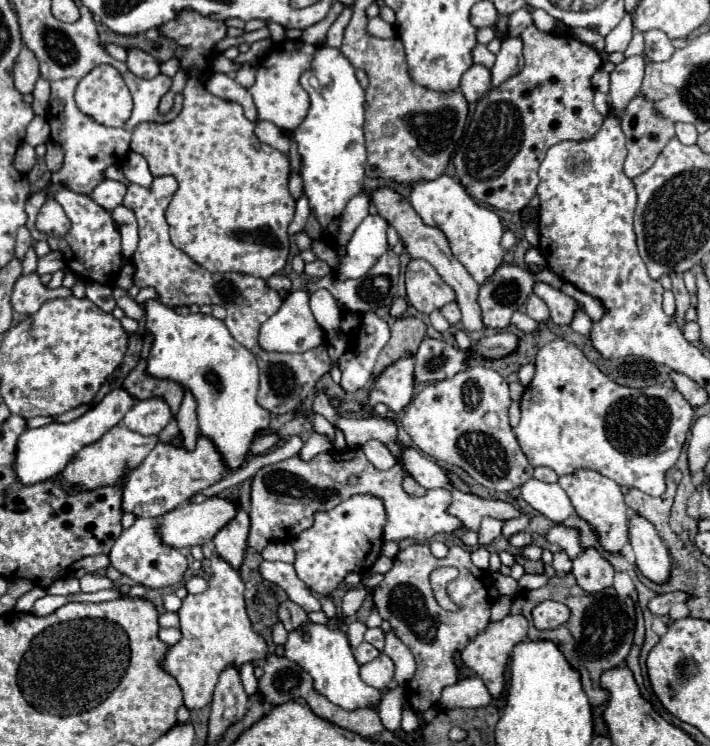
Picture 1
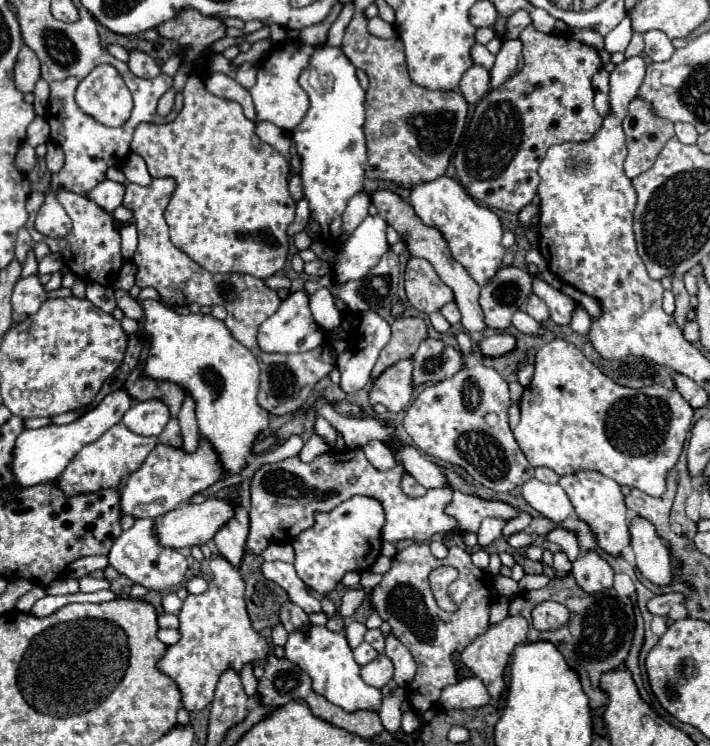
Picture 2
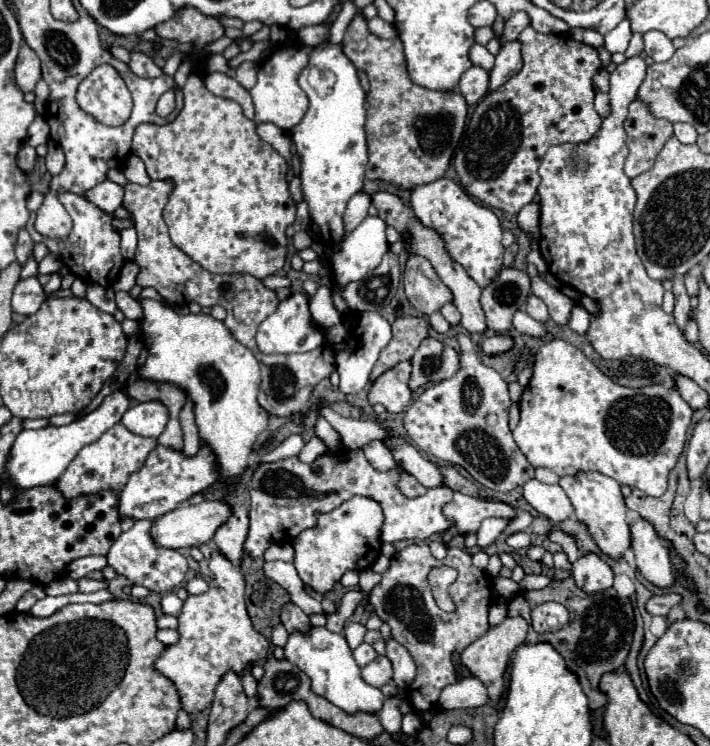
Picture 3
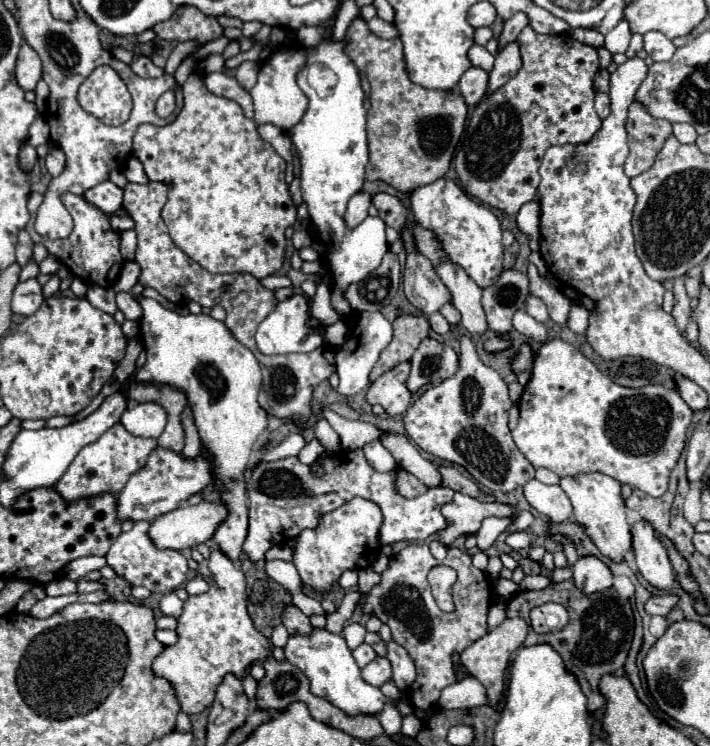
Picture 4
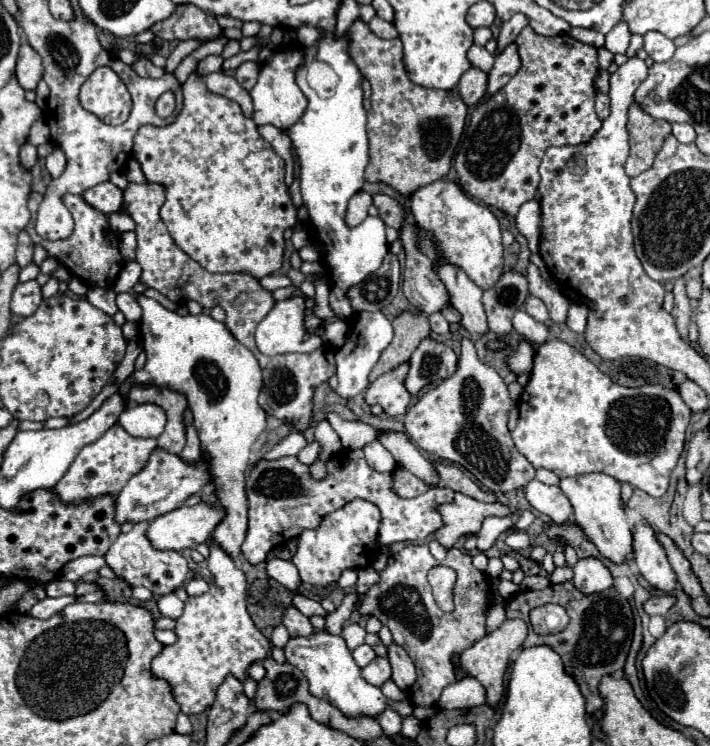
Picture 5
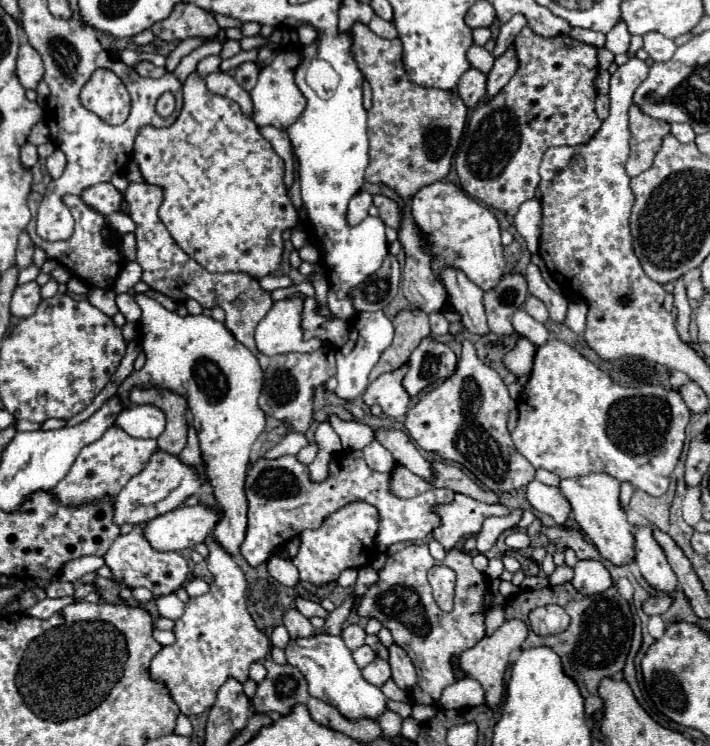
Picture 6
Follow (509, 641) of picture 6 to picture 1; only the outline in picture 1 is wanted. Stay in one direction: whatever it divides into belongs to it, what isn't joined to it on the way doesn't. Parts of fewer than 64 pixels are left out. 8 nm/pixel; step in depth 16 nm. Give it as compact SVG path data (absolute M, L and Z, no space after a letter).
M506 616L504 620L490 624L486 632L476 636L462 652L462 662L486 684L494 700L498 700L498 696L504 690L504 671L509 663L512 649L516 644L526 640L526 630L528 630L528 622L524 616Z

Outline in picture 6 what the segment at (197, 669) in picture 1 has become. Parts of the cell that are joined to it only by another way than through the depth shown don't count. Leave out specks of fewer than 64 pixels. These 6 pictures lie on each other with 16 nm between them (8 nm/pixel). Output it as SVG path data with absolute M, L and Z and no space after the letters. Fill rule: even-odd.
M212 534L204 540L204 544L210 550L206 562L208 570L214 576L214 582L210 584L208 594L200 598L190 598L184 616L174 624L176 642L164 646L150 662L150 678L156 682L164 682L168 694L186 716L210 710L216 700L218 688L228 678L234 678L244 684L248 680L250 664L256 660L264 660L268 656L268 638L264 632L256 628L246 608L248 584L244 572L238 568L234 558L216 542ZM214 620L220 622L220 636L216 646L214 642L210 646L210 622L214 624Z

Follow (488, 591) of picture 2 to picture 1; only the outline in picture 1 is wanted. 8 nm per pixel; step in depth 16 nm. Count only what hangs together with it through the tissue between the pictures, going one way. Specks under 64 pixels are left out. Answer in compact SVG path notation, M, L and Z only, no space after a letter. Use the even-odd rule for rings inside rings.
M412 544L396 554L392 570L384 574L384 580L374 588L372 602L382 620L390 622L394 634L408 646L416 660L416 674L408 684L408 700L414 710L424 712L432 708L440 700L440 692L458 682L458 670L452 662L452 654L462 650L474 636L486 630L490 622L490 608L496 598L498 590L494 588L490 574L472 564L466 548L452 546L448 556L442 560L432 556L428 544ZM440 566L454 566L460 572L460 578L472 582L472 592L464 602L460 602L458 612L446 612L434 600L428 576Z

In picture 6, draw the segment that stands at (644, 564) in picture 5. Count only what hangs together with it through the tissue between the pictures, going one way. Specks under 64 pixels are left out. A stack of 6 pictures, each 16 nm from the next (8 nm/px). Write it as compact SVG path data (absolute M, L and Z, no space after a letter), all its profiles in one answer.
M636 526L636 564L644 576L644 580L660 592L678 590L678 578L666 562L664 550L652 538L652 530L648 526Z

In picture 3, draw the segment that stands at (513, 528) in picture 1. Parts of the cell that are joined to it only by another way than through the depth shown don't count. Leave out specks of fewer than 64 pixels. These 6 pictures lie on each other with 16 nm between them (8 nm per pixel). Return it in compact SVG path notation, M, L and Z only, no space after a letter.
M518 510L516 518L512 518L512 522L506 526L504 534L514 534L514 532L520 532L520 530L526 530L530 524L532 524L532 514L530 512L524 512L524 510Z

